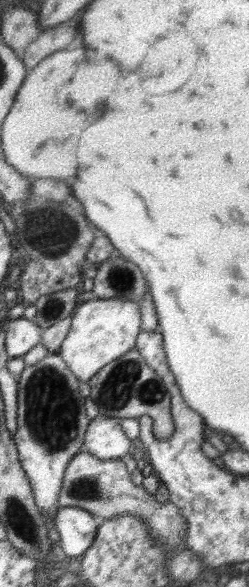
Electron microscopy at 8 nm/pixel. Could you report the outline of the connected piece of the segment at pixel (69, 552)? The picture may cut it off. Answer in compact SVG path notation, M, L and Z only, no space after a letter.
M66 507L58 510L54 526L66 556L81 559L95 544L100 522L83 508Z

